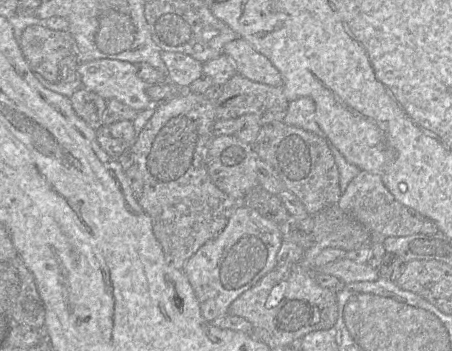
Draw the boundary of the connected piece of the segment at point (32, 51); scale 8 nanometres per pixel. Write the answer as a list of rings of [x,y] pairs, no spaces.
[[[35,24],[25,28],[20,37],[19,46],[35,74],[40,74],[51,83],[60,82],[60,63],[74,50],[74,39],[68,30],[51,30]]]

